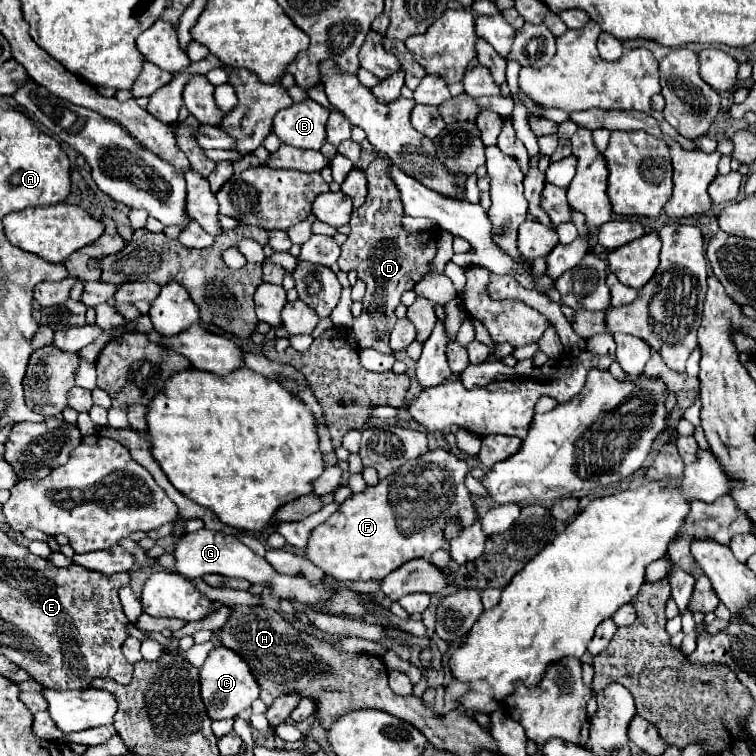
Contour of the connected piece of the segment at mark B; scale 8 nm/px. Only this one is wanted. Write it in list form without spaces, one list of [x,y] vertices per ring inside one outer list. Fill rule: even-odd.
[[[306,98],[274,116],[274,134],[288,146],[320,150],[326,140],[328,114],[328,108]]]

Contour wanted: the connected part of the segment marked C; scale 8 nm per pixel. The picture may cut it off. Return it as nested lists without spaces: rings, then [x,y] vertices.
[[[222,644],[216,646],[202,664],[200,686],[202,700],[208,708],[208,716],[214,720],[238,716],[242,710],[250,708],[250,704],[260,696],[260,684],[256,684],[256,678],[252,676],[252,670],[244,662],[244,658],[238,652],[230,652],[230,648],[224,648]]]

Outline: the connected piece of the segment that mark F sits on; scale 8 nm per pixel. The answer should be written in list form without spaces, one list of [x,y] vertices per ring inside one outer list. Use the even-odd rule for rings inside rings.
[[[440,448],[410,460],[410,466],[404,466],[392,476],[380,480],[376,486],[368,486],[364,492],[346,498],[324,524],[310,532],[304,558],[338,580],[382,580],[392,572],[392,568],[398,568],[412,558],[430,558],[434,550],[444,548],[442,526],[450,516],[460,516],[464,528],[478,520],[470,492],[464,486],[466,472],[468,464],[462,458]]]

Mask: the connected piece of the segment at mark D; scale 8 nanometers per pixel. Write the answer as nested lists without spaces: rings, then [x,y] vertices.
[[[376,156],[372,164],[366,168],[368,176],[368,196],[366,202],[352,212],[350,220],[350,236],[340,246],[342,254],[338,258],[338,266],[344,272],[356,270],[358,276],[366,282],[364,310],[358,318],[354,318],[352,332],[360,348],[372,348],[382,354],[390,354],[392,348],[388,344],[388,336],[394,328],[396,314],[394,308],[400,304],[400,296],[414,288],[416,282],[424,278],[430,270],[430,262],[436,256],[438,230],[422,230],[408,232],[402,226],[404,208],[400,204],[400,194],[396,192],[396,184],[388,180],[388,164],[386,156]]]

